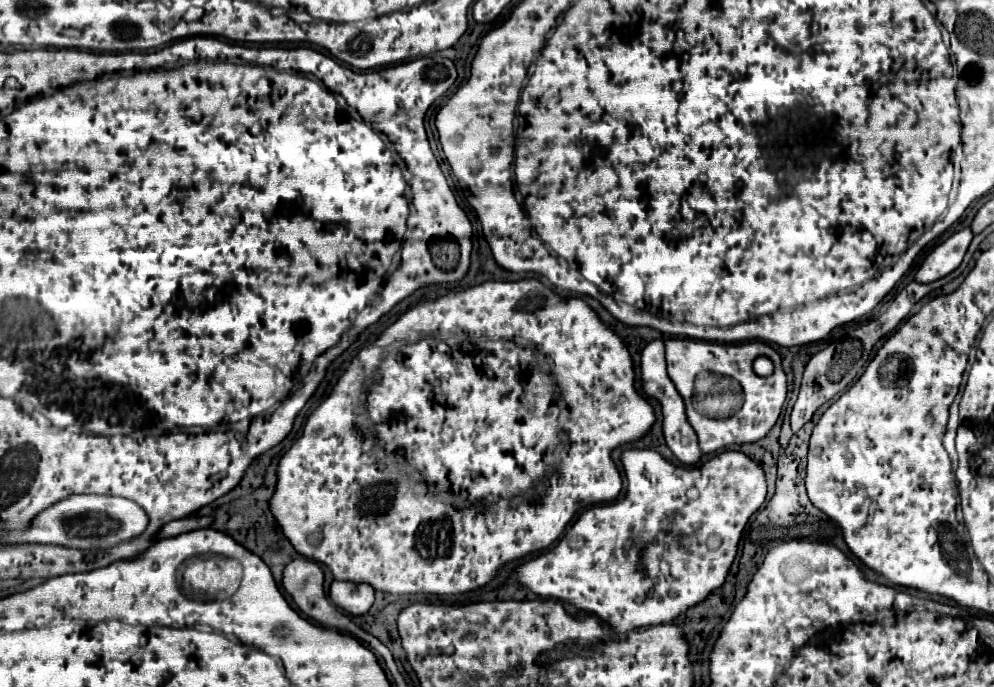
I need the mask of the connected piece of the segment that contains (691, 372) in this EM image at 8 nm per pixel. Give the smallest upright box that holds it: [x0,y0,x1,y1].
[666,338,786,454]

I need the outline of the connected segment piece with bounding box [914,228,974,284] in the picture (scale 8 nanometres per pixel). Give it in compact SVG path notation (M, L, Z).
M964 228L956 234L952 234L948 240L944 240L940 246L936 246L924 258L914 280L920 284L930 284L930 282L936 282L936 280L948 276L950 272L954 272L960 266L964 254L972 242L972 236L974 236L972 230Z

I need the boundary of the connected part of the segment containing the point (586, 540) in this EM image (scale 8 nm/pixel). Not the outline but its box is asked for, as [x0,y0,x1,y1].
[514,450,768,634]

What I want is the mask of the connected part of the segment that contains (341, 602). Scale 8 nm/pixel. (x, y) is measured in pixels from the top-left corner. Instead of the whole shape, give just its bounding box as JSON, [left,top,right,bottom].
[330,580,374,616]

